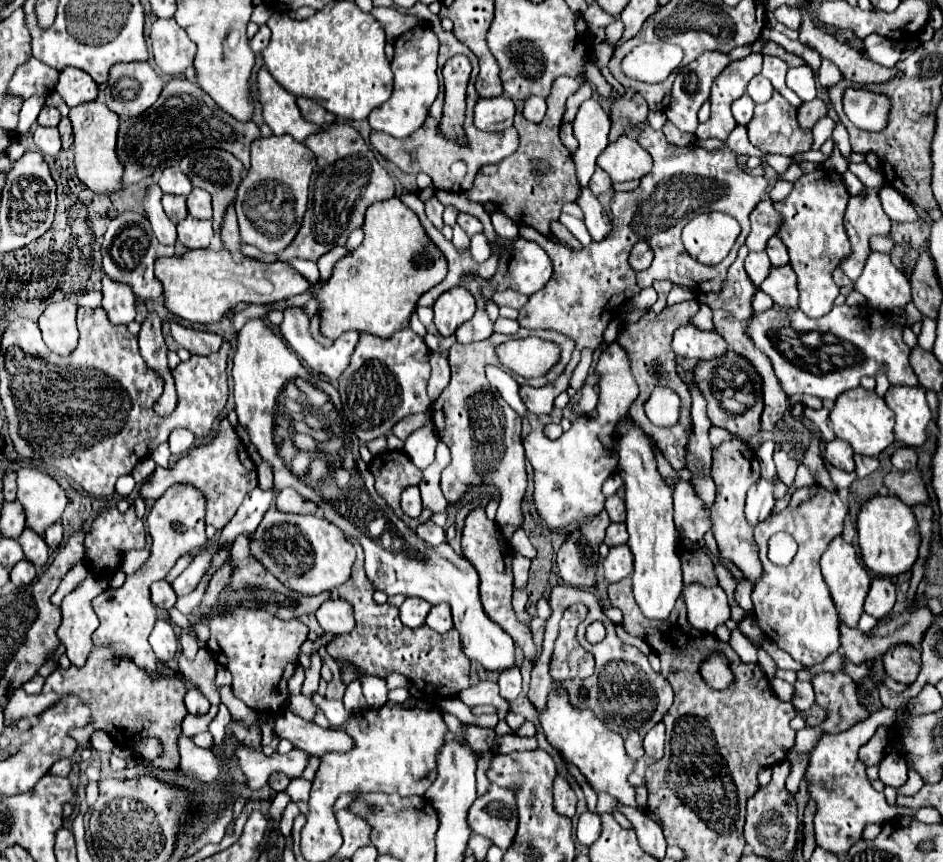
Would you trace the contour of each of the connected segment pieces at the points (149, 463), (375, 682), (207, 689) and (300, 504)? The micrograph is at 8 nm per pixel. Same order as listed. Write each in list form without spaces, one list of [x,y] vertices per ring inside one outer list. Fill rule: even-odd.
[[[146,457],[141,460],[133,469],[131,475],[137,484],[145,482],[155,471],[156,463],[152,457]]]
[[[364,674],[360,678],[360,684],[362,684],[362,692],[364,692],[364,698],[366,698],[370,708],[378,708],[388,700],[386,680],[382,680],[378,676],[372,676],[372,674]]]
[[[204,648],[198,650],[194,662],[188,662],[184,656],[180,656],[180,674],[190,682],[190,686],[198,688],[212,705],[218,705],[220,697],[214,688],[214,670],[216,670],[216,660]]]
[[[286,488],[278,492],[276,498],[276,508],[282,512],[290,512],[290,514],[316,514],[318,506],[310,500],[304,500],[296,490]]]

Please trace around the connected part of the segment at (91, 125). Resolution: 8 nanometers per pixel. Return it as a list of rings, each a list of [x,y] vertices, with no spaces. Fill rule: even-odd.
[[[94,100],[90,104],[80,104],[70,110],[70,120],[74,128],[74,164],[78,178],[96,192],[112,192],[120,188],[122,164],[116,156],[116,132],[118,116],[106,108],[106,104]]]

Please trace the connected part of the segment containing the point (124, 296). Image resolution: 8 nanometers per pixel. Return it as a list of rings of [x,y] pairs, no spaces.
[[[108,276],[102,278],[102,308],[108,312],[110,322],[114,324],[130,324],[136,316],[136,300],[134,292],[130,292],[130,284],[118,284]]]

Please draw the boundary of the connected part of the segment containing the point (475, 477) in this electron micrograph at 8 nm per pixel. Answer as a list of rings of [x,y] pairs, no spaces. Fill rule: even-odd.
[[[520,328],[514,336],[504,334],[492,334],[490,338],[482,342],[472,344],[454,344],[450,348],[450,368],[452,368],[452,380],[448,388],[438,396],[438,400],[432,402],[432,416],[438,430],[440,440],[452,448],[452,462],[442,470],[442,492],[450,504],[456,505],[462,501],[465,493],[474,484],[480,484],[484,480],[491,480],[500,491],[500,501],[496,514],[496,524],[500,528],[514,526],[522,528],[522,500],[526,492],[526,458],[524,448],[520,442],[520,416],[500,398],[500,394],[488,384],[484,376],[484,366],[491,364],[502,367],[496,359],[496,346],[506,342],[508,338],[526,338],[526,336],[538,336],[550,342],[556,342],[562,348],[560,364],[556,364],[546,376],[526,380],[515,375],[515,380],[522,386],[529,384],[532,387],[542,387],[554,381],[570,362],[570,356],[574,352],[574,340],[568,336],[554,332],[554,330],[526,330]],[[498,464],[498,468],[496,468]]]

